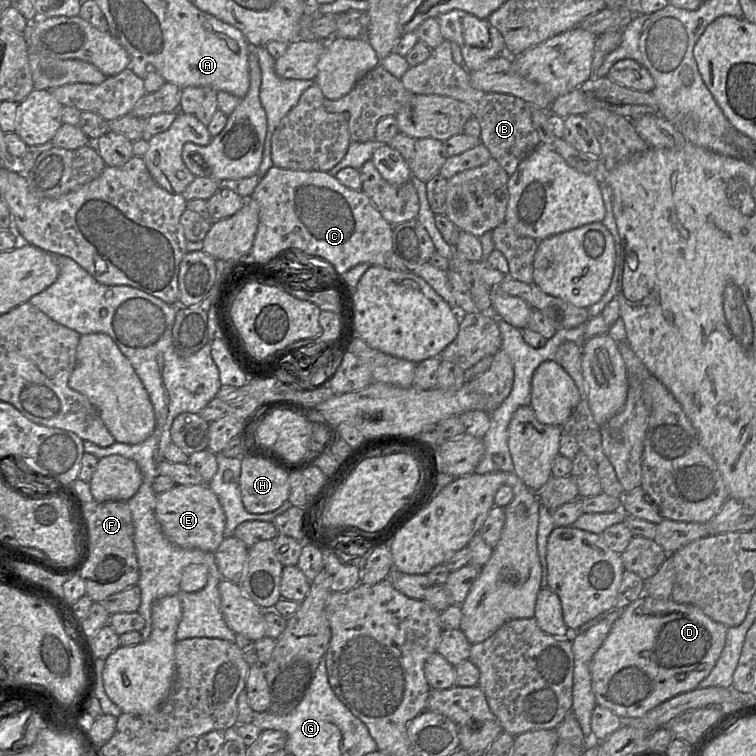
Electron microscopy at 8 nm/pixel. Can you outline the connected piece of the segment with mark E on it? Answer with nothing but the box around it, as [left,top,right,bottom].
[155,484,226,552]

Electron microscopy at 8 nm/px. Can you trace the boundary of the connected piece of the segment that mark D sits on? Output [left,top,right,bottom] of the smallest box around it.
[590,595,727,720]

